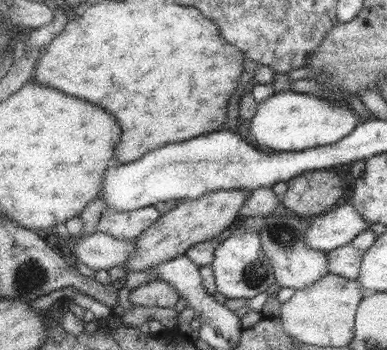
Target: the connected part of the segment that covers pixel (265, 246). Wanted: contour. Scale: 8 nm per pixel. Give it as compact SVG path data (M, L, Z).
M293 213L273 217L267 216L265 225L259 229L263 253L269 259L276 284L281 288L304 289L329 274L327 252L311 249L304 235L310 226L310 219Z

